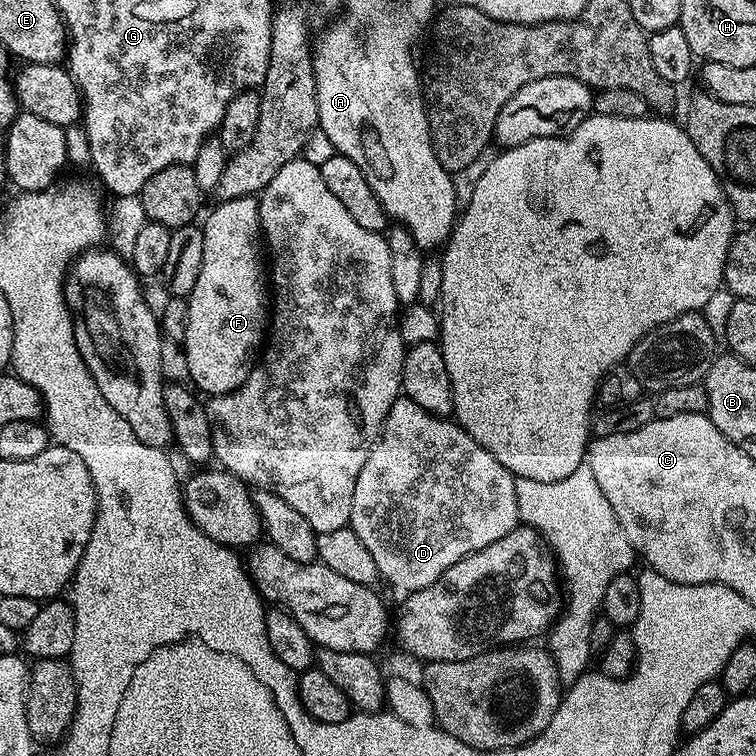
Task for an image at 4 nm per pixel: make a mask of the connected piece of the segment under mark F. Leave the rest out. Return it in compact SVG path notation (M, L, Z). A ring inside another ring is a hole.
M250 195L234 198L233 200L222 200L215 206L217 208L205 218L204 224L202 223L202 231L204 233L202 238L202 268L198 270L198 280L194 282L194 290L186 297L186 319L184 322L184 339L182 341L186 366L189 367L188 379L192 384L196 383L205 392L205 397L208 398L233 392L246 380L254 363L254 353L261 347L262 341L266 336L266 329L270 324L270 288L266 283L265 265L264 268L260 265L260 256L262 260L262 233L260 231L260 206L257 197Z

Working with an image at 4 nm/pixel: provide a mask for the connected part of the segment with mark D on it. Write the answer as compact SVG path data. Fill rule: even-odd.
M401 394L390 406L366 466L354 482L348 522L374 557L380 580L393 584L401 594L417 592L442 578L454 562L462 562L462 558L490 546L490 542L506 538L520 524L516 482L517 477L490 450L478 446L455 419L430 414Z

